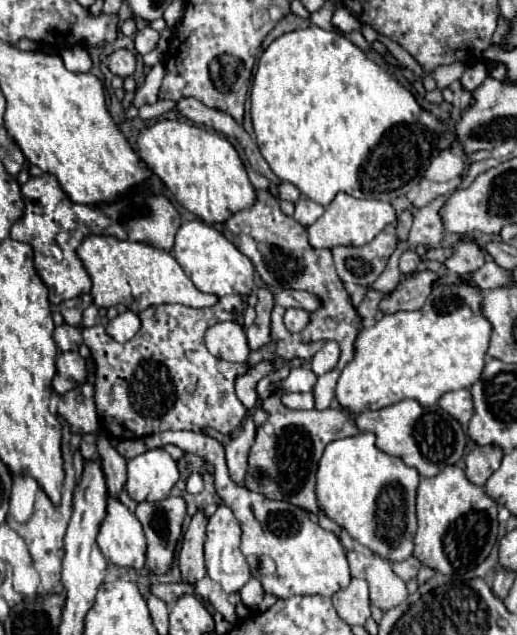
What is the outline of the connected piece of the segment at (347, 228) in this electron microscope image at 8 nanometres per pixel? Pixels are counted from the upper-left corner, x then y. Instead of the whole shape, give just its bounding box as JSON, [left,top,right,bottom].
[307,193,397,249]

